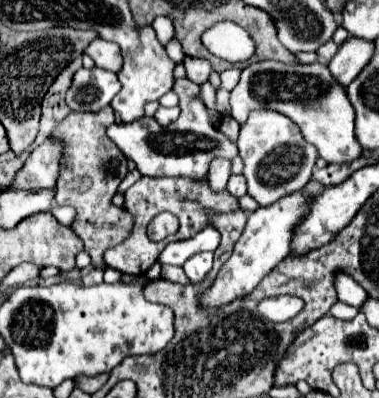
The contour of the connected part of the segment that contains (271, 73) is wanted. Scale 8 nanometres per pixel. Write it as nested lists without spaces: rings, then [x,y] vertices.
[[[258,61],[258,63],[250,63],[244,71],[242,71],[242,79],[240,83],[232,89],[230,95],[230,105],[232,105],[232,117],[236,119],[236,123],[244,125],[248,119],[248,113],[254,109],[272,109],[278,111],[286,117],[290,117],[302,131],[304,139],[308,143],[312,143],[318,149],[318,155],[322,159],[326,159],[328,163],[352,163],[354,159],[360,157],[362,147],[356,141],[354,135],[354,109],[348,103],[346,97],[346,89],[340,87],[328,67],[324,63],[310,63],[310,65],[300,65],[300,63],[280,63],[280,61]]]

